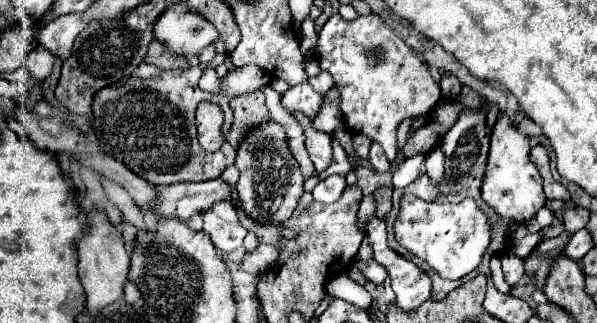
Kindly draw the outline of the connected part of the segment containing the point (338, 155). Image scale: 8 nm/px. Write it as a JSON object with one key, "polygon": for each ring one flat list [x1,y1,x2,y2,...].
{"polygon":[[331,138,331,146,333,146,333,162,331,162,331,166,327,170,323,170,319,174,319,178,327,178,327,176,337,174,337,172,345,172,347,174,351,170,351,164,347,162,347,154,341,148,341,144,339,144,337,138]]}

